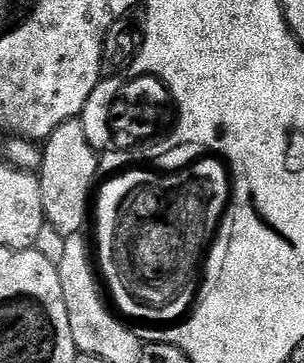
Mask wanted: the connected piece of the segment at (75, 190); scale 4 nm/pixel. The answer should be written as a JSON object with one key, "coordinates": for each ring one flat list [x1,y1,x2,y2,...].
{"coordinates":[[79,119,62,123,62,127,58,127,43,142,38,176,44,220,65,238,75,233,84,233,84,224,87,221,89,224,94,190,98,185,96,177,100,173,100,158,98,150,90,147,90,139,86,139,86,131]]}

